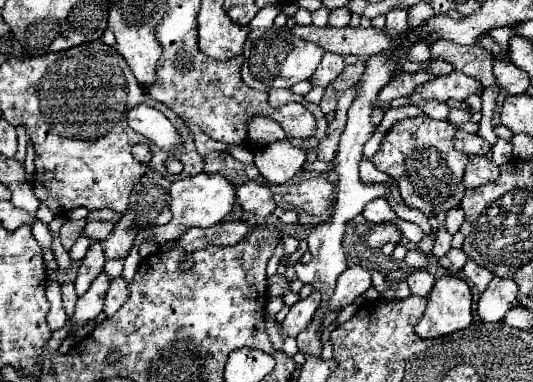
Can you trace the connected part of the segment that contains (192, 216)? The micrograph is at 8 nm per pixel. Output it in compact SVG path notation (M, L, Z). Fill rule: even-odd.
M196 174L196 176L188 176L188 178L180 178L172 184L170 188L170 210L172 210L172 220L166 224L166 226L154 226L150 230L142 230L132 246L132 252L124 258L124 272L122 276L130 282L132 276L136 274L136 268L138 268L138 262L140 262L140 256L138 256L138 244L140 242L146 242L146 240L154 240L154 242L166 242L166 240L174 240L176 236L180 236L182 232L186 232L188 228L192 226L198 226L198 228L208 228L208 226L214 226L218 222L222 222L234 208L234 200L236 200L236 186L230 184L224 176L220 174Z

